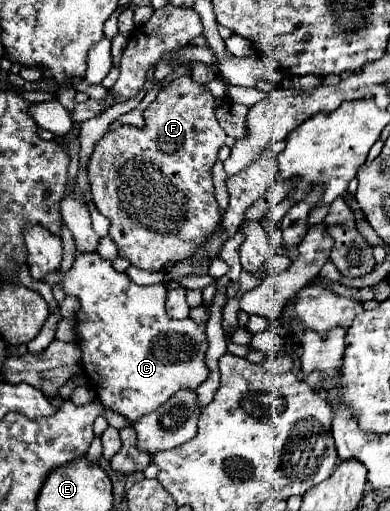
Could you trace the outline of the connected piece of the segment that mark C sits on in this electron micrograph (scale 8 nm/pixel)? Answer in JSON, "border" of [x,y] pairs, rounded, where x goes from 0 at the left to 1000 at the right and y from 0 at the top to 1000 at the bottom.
{"border":[[[236,493],[236,497],[205,497],[205,501],[190,509],[190,517],[185,517],[185,524],[179,524],[174,532],[133,532],[133,536],[123,536],[118,552],[128,552],[128,556],[159,556],[159,564],[164,564],[169,575],[195,579],[195,583],[205,587],[205,607],[200,607],[200,614],[195,614],[195,638],[200,638],[200,661],[195,661],[195,669],[200,669],[205,681],[210,681],[210,720],[215,720],[221,740],[231,744],[231,751],[236,751],[241,763],[251,767],[251,783],[267,787],[267,791],[272,791],[277,798],[287,798],[292,806],[308,806],[308,810],[318,810],[323,818],[333,818],[338,826],[349,826],[349,822],[364,818],[369,810],[385,810],[390,802],[400,802],[400,798],[410,798],[415,791],[426,791],[431,779],[436,779],[456,759],[482,755],[482,759],[503,763],[503,759],[533,740],[533,716],[523,712],[523,693],[528,693],[528,681],[533,681],[528,654],[523,654],[523,638],[503,638],[487,622],[477,622],[477,626],[441,626],[441,622],[431,622],[431,614],[426,614],[426,607],[421,607],[421,583],[426,583],[426,560],[421,560],[421,556],[354,560],[354,556],[344,556],[323,536],[297,532],[297,528],[287,524],[287,517],[272,513],[272,509],[262,509],[246,493]]]}

